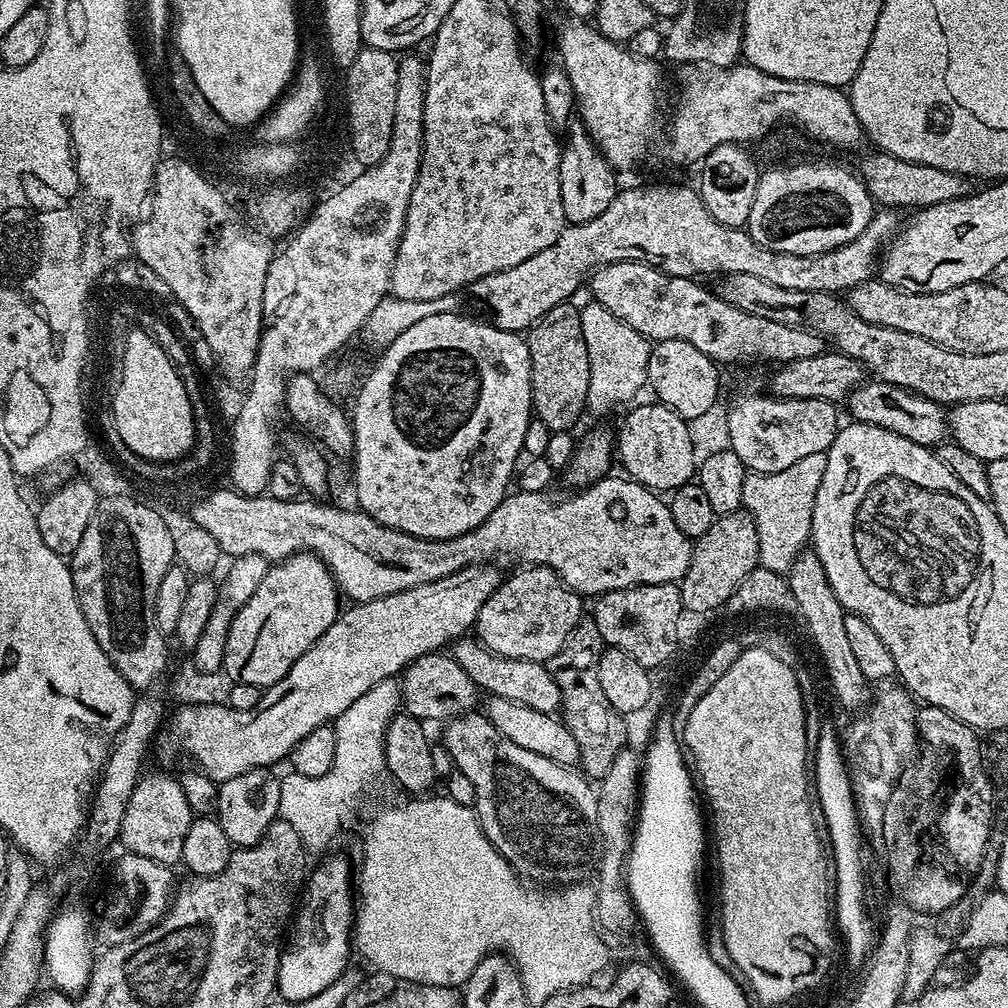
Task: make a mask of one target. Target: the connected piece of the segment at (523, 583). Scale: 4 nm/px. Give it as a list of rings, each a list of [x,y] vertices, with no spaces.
[[[524,566],[486,598],[486,606],[478,610],[474,625],[475,639],[489,650],[506,658],[547,662],[562,650],[566,638],[582,619],[582,597],[560,581],[560,575],[549,568]]]

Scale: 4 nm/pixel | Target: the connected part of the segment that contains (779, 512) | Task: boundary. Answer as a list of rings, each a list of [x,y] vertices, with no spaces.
[[[819,452],[794,462],[794,466],[786,466],[786,470],[748,472],[745,475],[742,482],[742,508],[752,515],[754,526],[758,530],[759,567],[781,574],[787,573],[795,560],[805,551],[812,534],[814,498],[818,494],[818,486],[822,486],[822,474],[826,474],[826,455]]]

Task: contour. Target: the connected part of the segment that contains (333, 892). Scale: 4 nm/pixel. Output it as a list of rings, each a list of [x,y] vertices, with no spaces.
[[[325,855],[321,859],[325,860],[313,872],[311,869],[290,924],[286,947],[280,954],[276,992],[292,1004],[303,1005],[310,998],[322,994],[322,990],[329,988],[344,973],[350,963],[348,955],[354,952],[357,905],[353,889],[352,892],[348,889],[348,875],[351,872],[353,875],[354,868],[348,865],[346,857],[332,855]]]

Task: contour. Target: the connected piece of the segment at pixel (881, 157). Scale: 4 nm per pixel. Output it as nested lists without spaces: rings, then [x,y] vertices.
[[[876,150],[873,153],[873,156],[868,156],[861,162],[860,168],[858,167],[858,175],[864,181],[866,190],[872,196],[873,201],[885,209],[901,210],[900,208],[908,208],[907,210],[915,210],[926,206],[934,206],[938,202],[958,200],[963,196],[971,196],[974,192],[973,181],[969,177],[959,176],[946,170],[938,170],[934,166],[922,166],[909,160],[899,160],[888,152]]]

